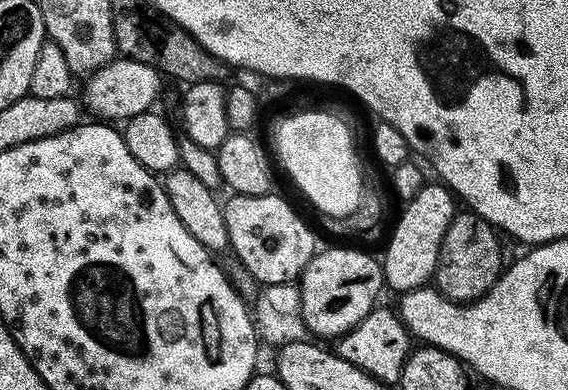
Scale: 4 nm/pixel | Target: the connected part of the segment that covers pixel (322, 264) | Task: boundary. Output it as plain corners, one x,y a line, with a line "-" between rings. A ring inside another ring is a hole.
331,247
328,251
320,250
305,265
303,274
297,280
300,293
300,307
298,318
303,318
303,323
312,331
314,338
319,341
327,341
332,337
344,335
347,331
352,331
361,321
365,321
367,312
373,310
380,302
379,295
375,291
363,291
360,295
351,295
351,290
364,279
371,283
383,279
383,268
378,262
371,263
367,267
367,272
362,275
355,271
354,259
355,251
351,247
-
351,307
356,307
356,311
351,311

